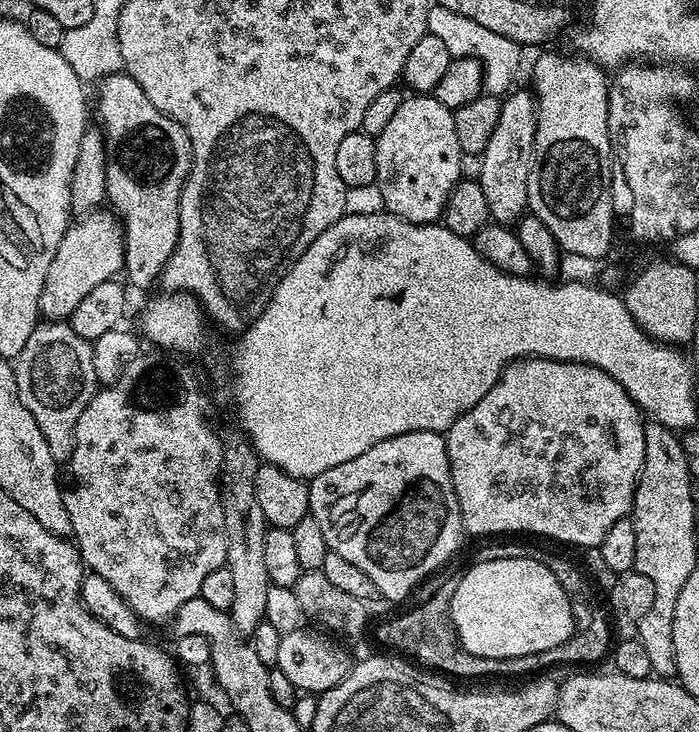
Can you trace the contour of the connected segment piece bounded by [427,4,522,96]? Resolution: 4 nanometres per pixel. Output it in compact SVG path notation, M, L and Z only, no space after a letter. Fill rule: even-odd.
M435 4L428 9L427 26L427 33L441 39L453 58L473 56L483 65L484 87L489 95L502 96L513 87L512 80L518 72L522 52L518 44L500 34L494 34L492 30L479 25L473 19L465 18L462 14L455 14L454 11Z

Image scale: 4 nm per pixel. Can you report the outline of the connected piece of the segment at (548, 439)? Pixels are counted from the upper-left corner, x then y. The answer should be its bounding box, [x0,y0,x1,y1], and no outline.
[446,356,646,549]

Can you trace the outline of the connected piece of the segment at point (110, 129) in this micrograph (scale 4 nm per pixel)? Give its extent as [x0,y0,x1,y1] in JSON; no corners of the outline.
[94,74,192,288]

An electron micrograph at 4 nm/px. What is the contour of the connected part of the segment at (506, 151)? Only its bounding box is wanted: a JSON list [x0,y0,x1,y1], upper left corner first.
[479,90,536,225]

